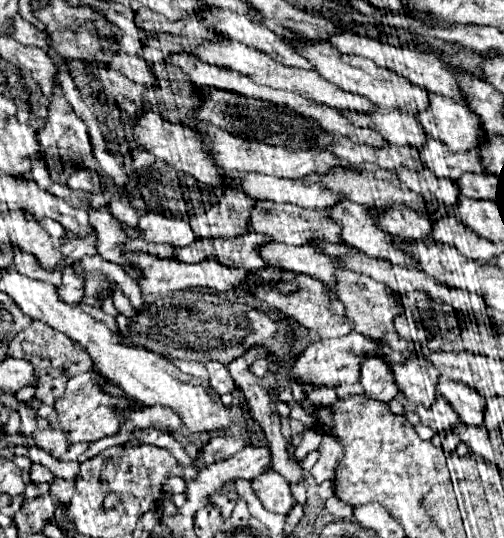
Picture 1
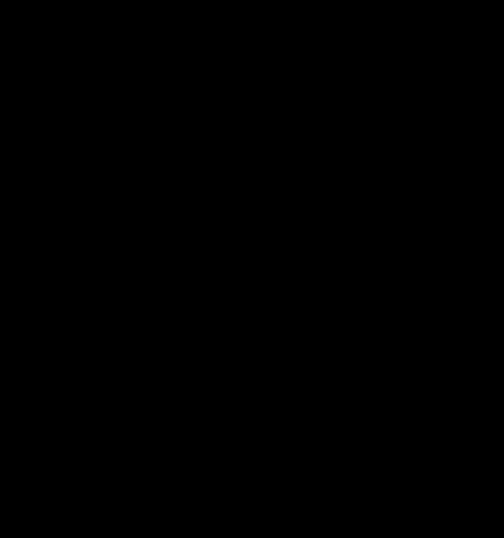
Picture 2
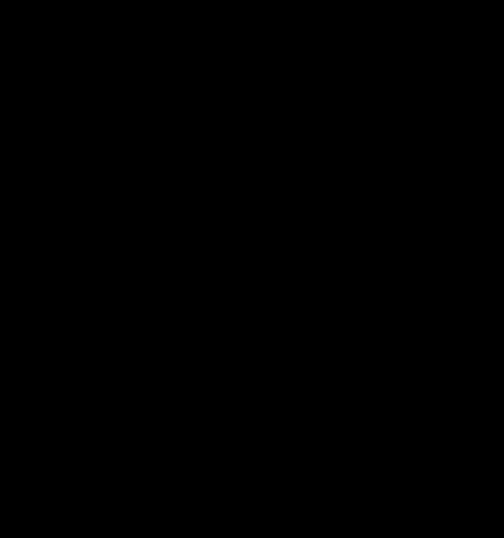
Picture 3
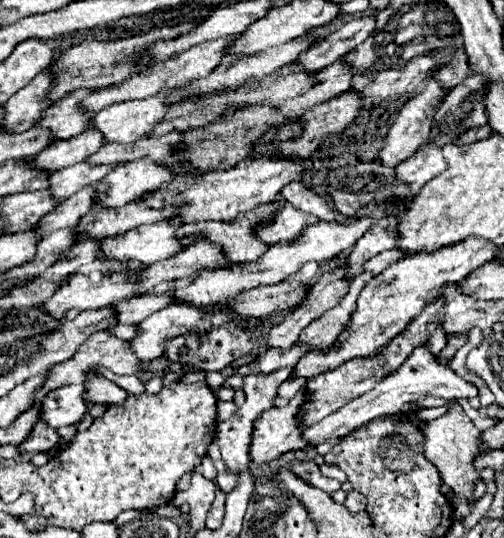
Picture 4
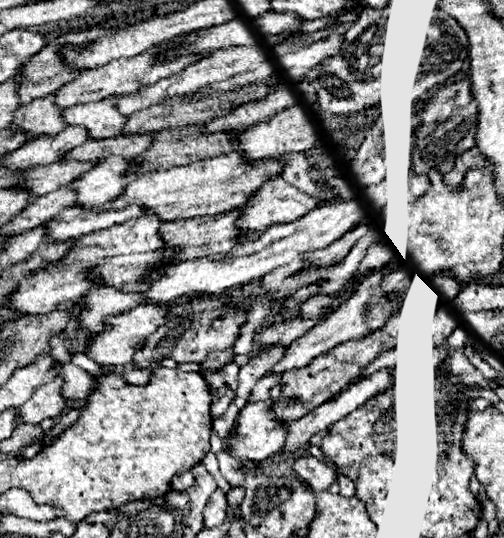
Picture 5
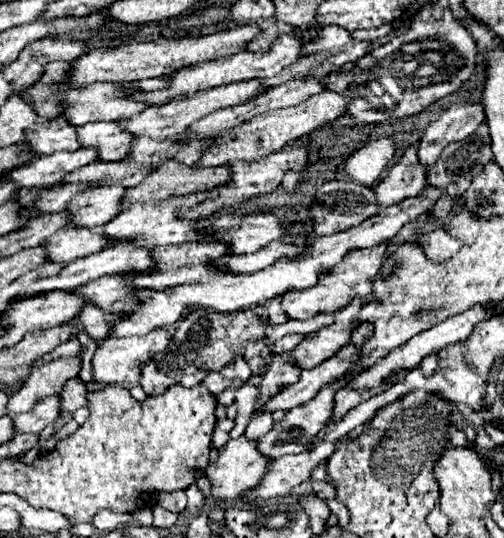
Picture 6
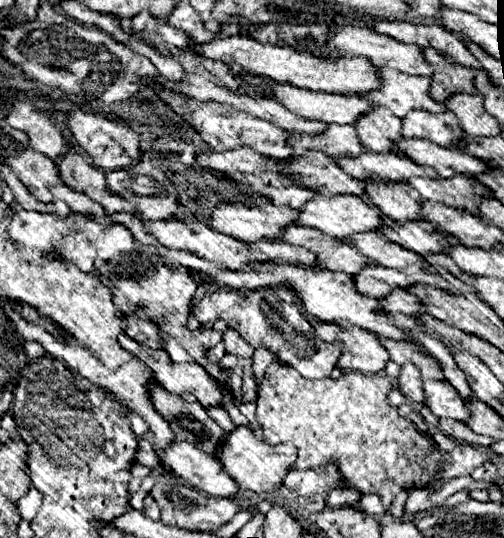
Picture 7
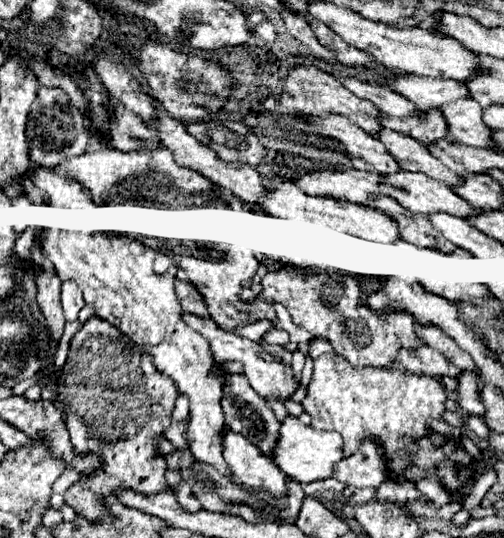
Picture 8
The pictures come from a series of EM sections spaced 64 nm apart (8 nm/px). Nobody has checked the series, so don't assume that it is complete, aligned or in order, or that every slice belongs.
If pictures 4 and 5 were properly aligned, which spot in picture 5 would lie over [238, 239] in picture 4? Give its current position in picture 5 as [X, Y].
[238, 229]

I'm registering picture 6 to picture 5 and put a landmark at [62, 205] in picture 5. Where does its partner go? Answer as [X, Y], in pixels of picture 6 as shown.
[76, 219]

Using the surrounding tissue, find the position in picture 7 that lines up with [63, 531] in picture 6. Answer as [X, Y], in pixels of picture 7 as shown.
[409, 515]

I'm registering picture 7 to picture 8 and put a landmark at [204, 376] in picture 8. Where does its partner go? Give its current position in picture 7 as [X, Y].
[154, 405]

